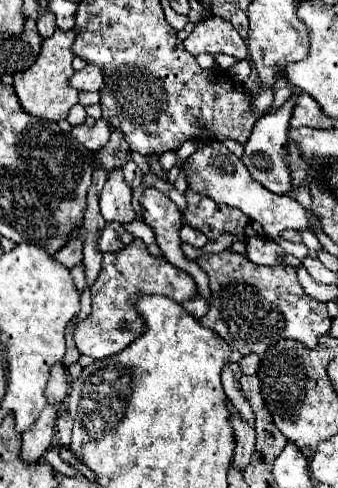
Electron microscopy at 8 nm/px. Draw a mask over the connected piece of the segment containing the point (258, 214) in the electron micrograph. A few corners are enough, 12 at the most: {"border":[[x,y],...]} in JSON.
{"border":[[222,142],[184,162],[190,190],[240,208],[268,238],[320,218],[250,178]]}

